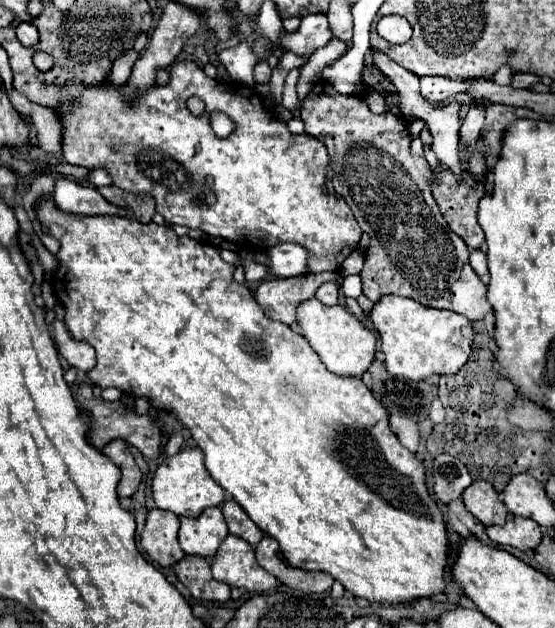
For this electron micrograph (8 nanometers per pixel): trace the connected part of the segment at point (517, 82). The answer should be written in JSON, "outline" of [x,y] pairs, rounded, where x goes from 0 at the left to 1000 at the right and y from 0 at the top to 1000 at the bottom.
{"outline":[[[928,116],[924,126],[921,126],[921,135],[932,139],[932,142],[950,142],[953,135],[960,135],[968,129],[971,129],[968,119],[957,119],[957,116]]]}

